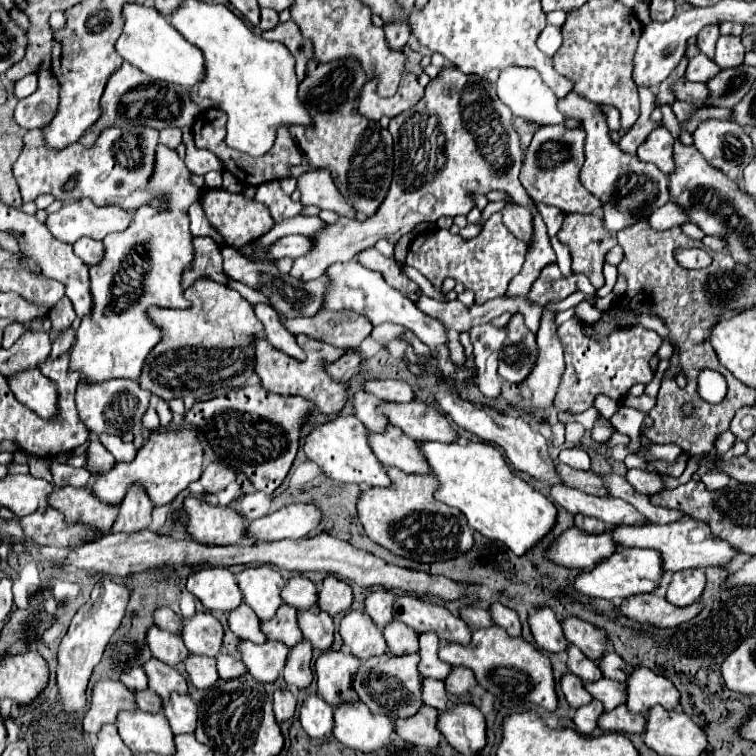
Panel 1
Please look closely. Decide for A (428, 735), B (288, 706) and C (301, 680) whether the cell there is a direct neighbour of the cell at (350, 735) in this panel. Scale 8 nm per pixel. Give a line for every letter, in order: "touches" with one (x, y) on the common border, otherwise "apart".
A: touches (393, 727)
B: apart
C: apart

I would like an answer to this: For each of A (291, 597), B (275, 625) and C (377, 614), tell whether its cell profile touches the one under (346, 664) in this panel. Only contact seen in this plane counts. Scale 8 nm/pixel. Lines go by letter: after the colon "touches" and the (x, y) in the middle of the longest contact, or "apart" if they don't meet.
A: apart
B: apart
C: apart

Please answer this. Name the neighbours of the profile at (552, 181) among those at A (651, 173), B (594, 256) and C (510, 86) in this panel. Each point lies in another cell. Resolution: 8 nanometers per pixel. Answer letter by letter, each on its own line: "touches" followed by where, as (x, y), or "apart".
A: touches (579, 173)
B: touches (582, 213)
C: touches (551, 124)

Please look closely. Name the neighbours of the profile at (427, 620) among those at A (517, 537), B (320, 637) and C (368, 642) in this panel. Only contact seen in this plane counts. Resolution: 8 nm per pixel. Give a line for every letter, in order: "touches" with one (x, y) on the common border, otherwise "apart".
A: apart
B: apart
C: apart

